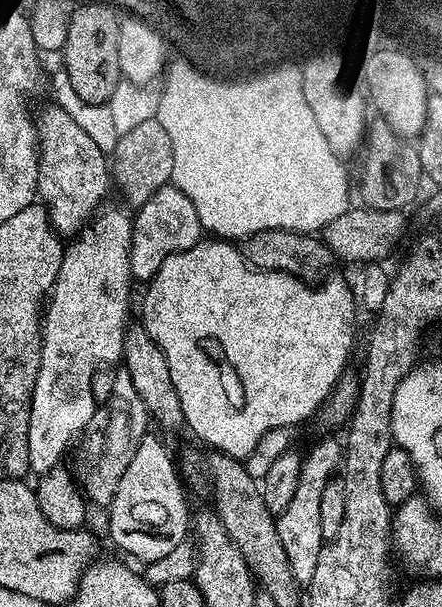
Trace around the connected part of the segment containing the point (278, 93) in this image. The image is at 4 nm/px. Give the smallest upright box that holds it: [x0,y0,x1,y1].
[158,61,351,240]

